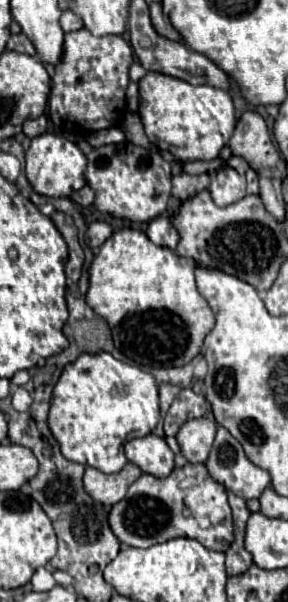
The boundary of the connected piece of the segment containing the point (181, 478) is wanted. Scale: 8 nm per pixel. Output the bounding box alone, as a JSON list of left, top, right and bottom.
[109,464,233,552]

